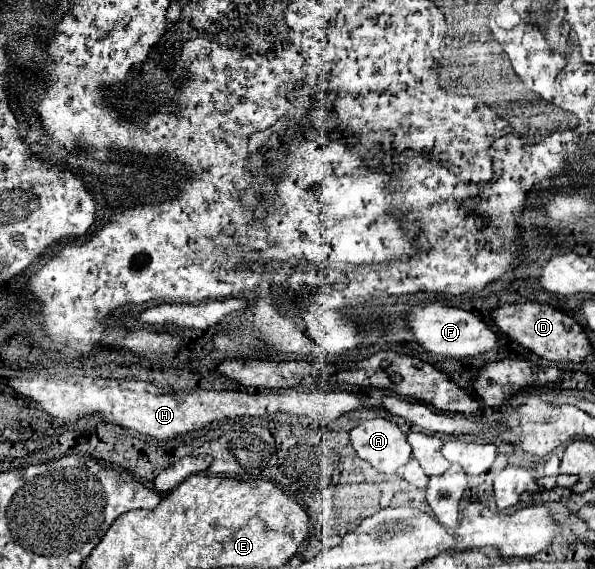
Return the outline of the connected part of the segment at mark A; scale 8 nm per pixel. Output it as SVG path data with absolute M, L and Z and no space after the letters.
M381 417L361 421L349 435L357 455L371 463L379 473L399 473L399 469L411 459L407 435L393 421Z

